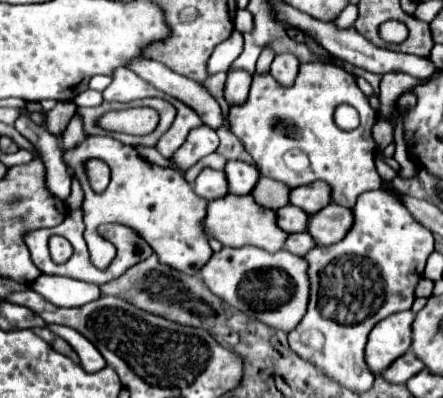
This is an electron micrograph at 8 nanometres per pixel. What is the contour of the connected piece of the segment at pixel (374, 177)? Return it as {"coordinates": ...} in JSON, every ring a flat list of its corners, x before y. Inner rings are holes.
{"coordinates":[[307,62,299,66,299,76,293,86,283,88,279,86,269,74,265,76,253,76,251,92,245,104,229,108,229,124,233,134,243,142,245,150,253,156,261,176,273,178,277,182,287,184,289,188,297,188,303,184,311,184,315,180,323,180,331,186,331,202,339,206,353,208,359,194,367,190,381,188,383,180,375,170,375,152,377,144,371,138,371,126,377,120,377,112,369,106,367,96,359,90,355,84,355,78,345,72,343,68,327,62],[337,104,349,104,353,106,361,116,361,126,345,132,339,130,333,122,333,110]]}

